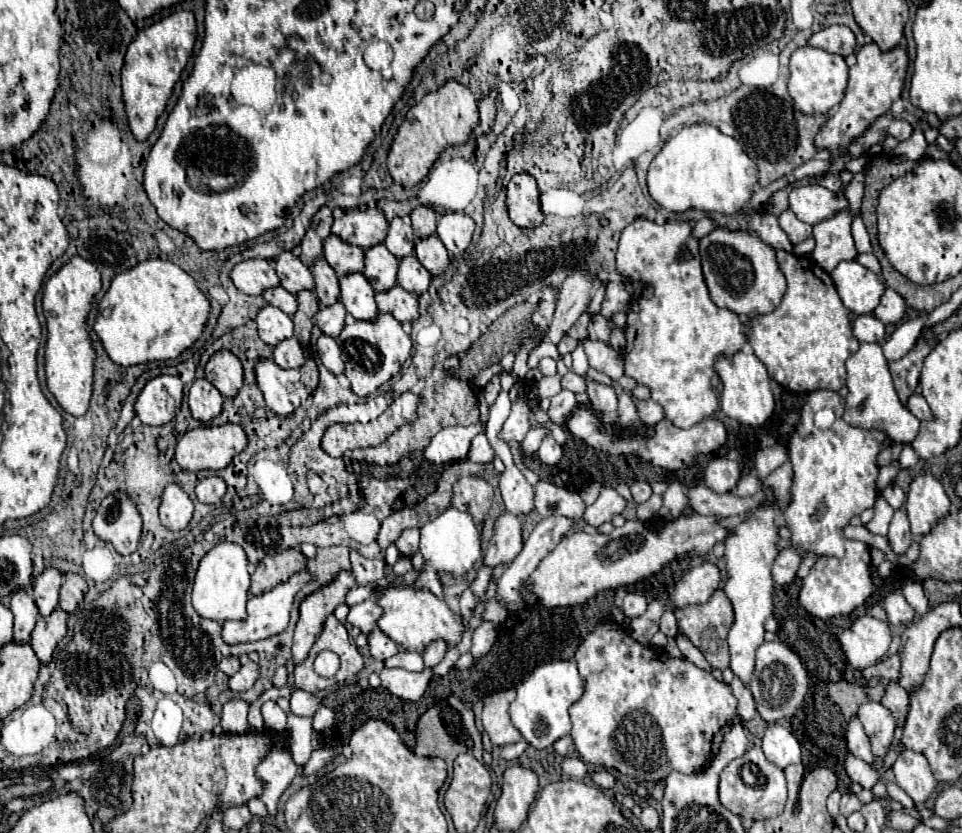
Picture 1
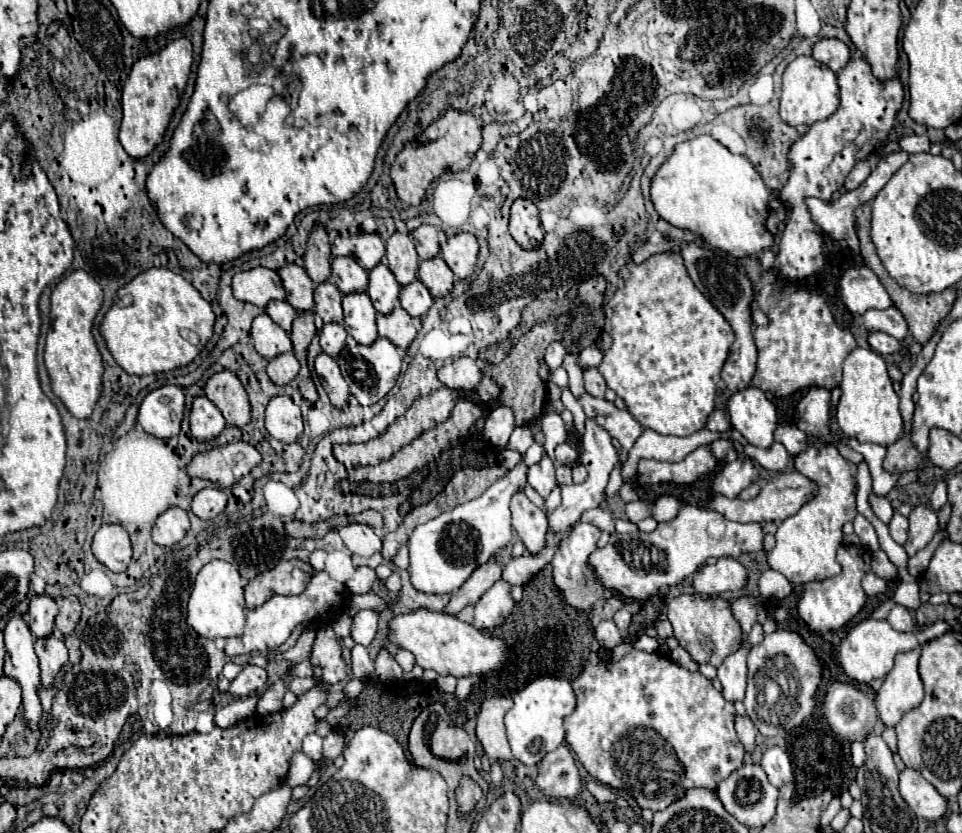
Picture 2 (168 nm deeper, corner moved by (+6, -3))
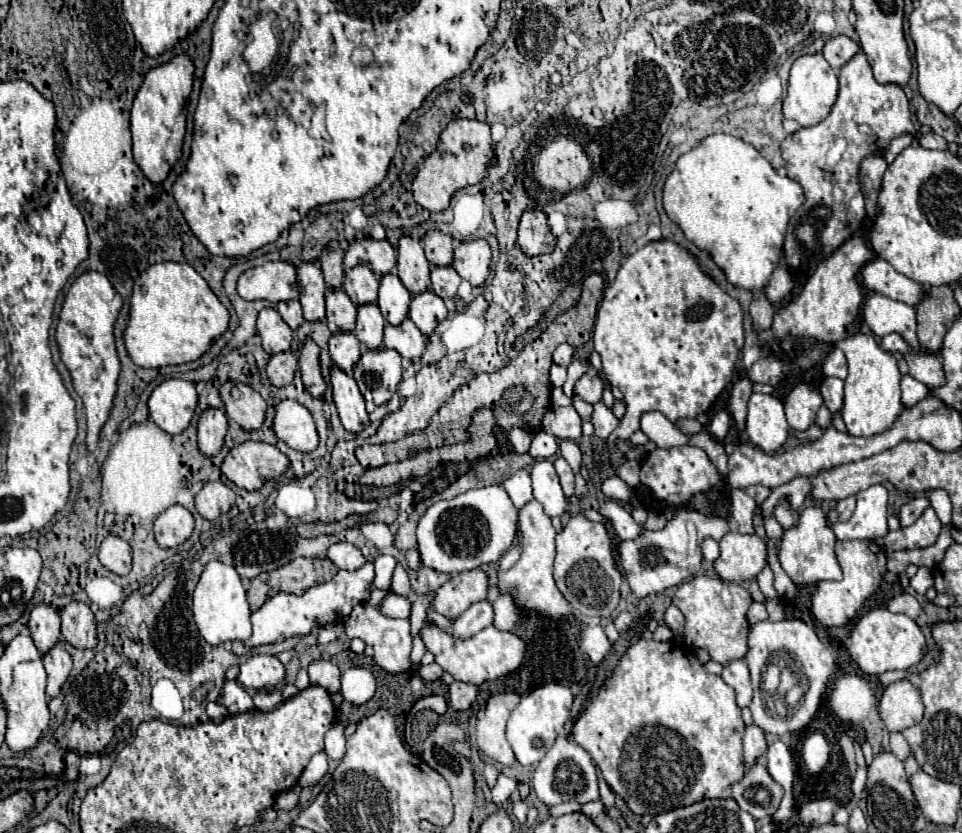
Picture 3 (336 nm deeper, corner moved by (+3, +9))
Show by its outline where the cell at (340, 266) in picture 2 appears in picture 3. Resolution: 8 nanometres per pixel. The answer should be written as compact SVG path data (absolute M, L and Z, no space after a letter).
M357 264L345 272L343 290L349 294L349 298L355 302L355 306L375 302L377 288L379 288L379 276L369 266Z

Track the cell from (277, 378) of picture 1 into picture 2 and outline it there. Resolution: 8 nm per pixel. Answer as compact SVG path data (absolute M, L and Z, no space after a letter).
M276 396L266 408L266 430L284 444L298 442L304 430L300 408L288 396Z

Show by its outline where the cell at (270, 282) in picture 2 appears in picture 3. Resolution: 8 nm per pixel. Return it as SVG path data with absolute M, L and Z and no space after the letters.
M265 262L249 268L239 276L237 292L245 300L269 300L273 304L295 300L299 298L295 266L289 262Z

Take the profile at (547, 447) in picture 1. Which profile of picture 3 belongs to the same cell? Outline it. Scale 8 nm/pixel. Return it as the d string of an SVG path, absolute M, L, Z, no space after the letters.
M535 460L531 466L533 478L533 496L543 504L549 516L561 516L567 506L567 498L559 486L557 472L553 462L549 460Z

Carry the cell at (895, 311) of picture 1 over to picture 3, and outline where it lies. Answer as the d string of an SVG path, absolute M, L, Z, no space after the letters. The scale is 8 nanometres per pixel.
M869 294L863 304L863 318L873 334L885 336L885 334L897 332L903 338L907 338L907 342L911 342L915 350L919 348L919 342L915 336L917 320L915 320L913 306L891 300L883 294Z

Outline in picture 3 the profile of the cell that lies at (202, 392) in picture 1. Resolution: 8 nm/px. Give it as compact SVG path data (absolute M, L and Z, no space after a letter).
M205 408L197 422L199 432L199 450L203 454L213 456L221 450L223 438L227 432L227 416L221 408Z

